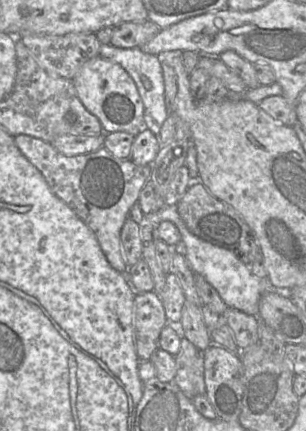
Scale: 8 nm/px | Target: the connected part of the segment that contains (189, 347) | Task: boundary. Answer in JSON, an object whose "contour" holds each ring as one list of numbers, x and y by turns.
{"contour":[[182,337,179,352,175,355,177,371,173,381,190,400,196,395,206,394,203,352,187,338]]}

